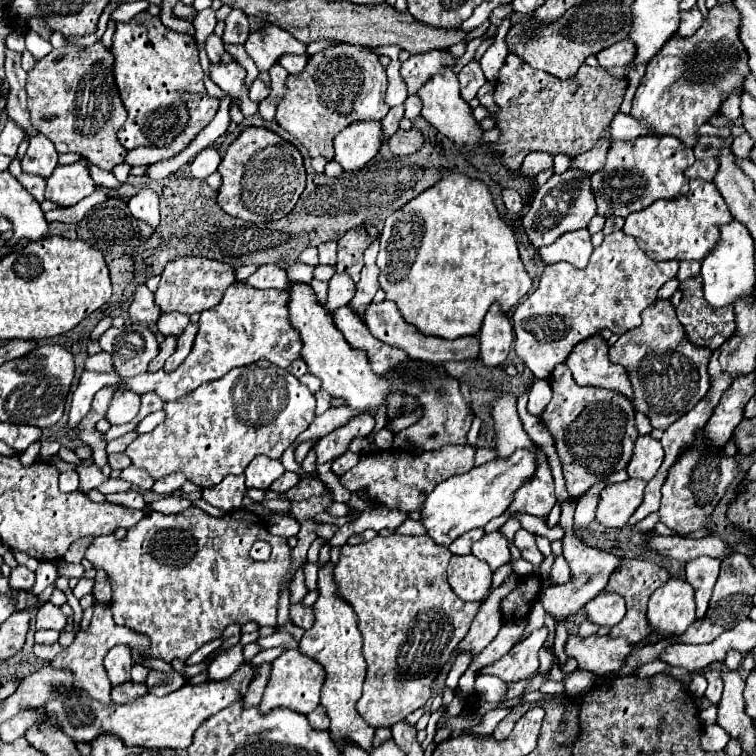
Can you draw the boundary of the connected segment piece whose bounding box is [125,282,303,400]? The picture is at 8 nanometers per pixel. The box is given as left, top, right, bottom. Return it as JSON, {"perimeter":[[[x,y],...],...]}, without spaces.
{"perimeter":[[[235,282],[225,290],[223,300],[213,306],[213,310],[205,310],[199,320],[199,332],[195,338],[195,346],[185,362],[173,372],[145,372],[135,378],[125,380],[125,388],[145,394],[157,392],[161,400],[177,400],[203,382],[219,380],[229,370],[237,366],[247,366],[257,360],[269,360],[279,368],[287,368],[301,354],[301,336],[289,322],[289,294],[283,290],[259,290],[251,288],[243,282]]]}

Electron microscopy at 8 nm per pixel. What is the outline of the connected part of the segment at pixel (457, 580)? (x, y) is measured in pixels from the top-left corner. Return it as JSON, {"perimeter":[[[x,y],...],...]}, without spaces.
{"perimeter":[[[453,556],[449,562],[451,590],[465,602],[483,602],[491,588],[491,570],[485,562],[469,556]]]}

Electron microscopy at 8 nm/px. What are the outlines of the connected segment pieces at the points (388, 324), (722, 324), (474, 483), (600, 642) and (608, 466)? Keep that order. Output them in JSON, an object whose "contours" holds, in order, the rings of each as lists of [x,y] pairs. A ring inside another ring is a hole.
{"contours":[[[[383,300],[379,304],[371,304],[369,310],[365,312],[365,324],[371,330],[371,334],[379,340],[383,340],[385,344],[397,346],[401,350],[405,350],[413,360],[423,360],[423,362],[449,362],[449,360],[471,360],[479,356],[479,338],[477,336],[465,336],[465,338],[457,338],[457,340],[443,340],[443,338],[435,338],[435,336],[425,336],[421,332],[415,330],[415,326],[409,326],[397,306],[393,306],[393,302]]],[[[693,276],[685,282],[679,284],[679,290],[683,292],[681,304],[677,306],[677,320],[685,330],[685,336],[689,338],[691,344],[695,346],[705,346],[705,348],[719,348],[721,344],[725,344],[731,336],[735,336],[735,316],[733,316],[733,306],[721,306],[721,308],[713,308],[709,306],[709,302],[705,302],[703,298],[703,282],[701,276]]],[[[515,450],[509,458],[497,458],[473,468],[469,474],[451,476],[441,482],[425,500],[421,522],[427,534],[441,546],[449,546],[455,538],[471,528],[483,528],[491,518],[501,516],[513,502],[513,494],[535,474],[535,454],[531,450]]],[[[569,634],[567,642],[565,642],[565,654],[571,658],[575,658],[579,662],[581,670],[589,670],[593,674],[611,674],[611,672],[619,672],[627,658],[631,656],[631,652],[635,650],[637,644],[629,642],[627,638],[619,636],[597,636],[591,634],[587,638],[581,638],[579,634]]],[[[561,364],[553,370],[549,384],[553,388],[553,398],[547,404],[541,422],[555,438],[555,448],[563,464],[567,490],[573,498],[579,498],[593,484],[601,482],[611,470],[627,466],[633,454],[633,442],[639,436],[635,428],[635,410],[627,398],[613,394],[613,390],[575,384],[567,364]],[[603,432],[607,436],[599,436]]]]}

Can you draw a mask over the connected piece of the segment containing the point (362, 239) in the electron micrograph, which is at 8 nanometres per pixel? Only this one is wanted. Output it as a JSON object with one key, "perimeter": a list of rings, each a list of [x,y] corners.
{"perimeter":[[[357,226],[351,228],[347,234],[343,234],[337,240],[337,272],[345,272],[353,278],[353,282],[359,282],[359,272],[363,268],[363,252],[371,242],[375,242],[379,236],[375,226]]]}

